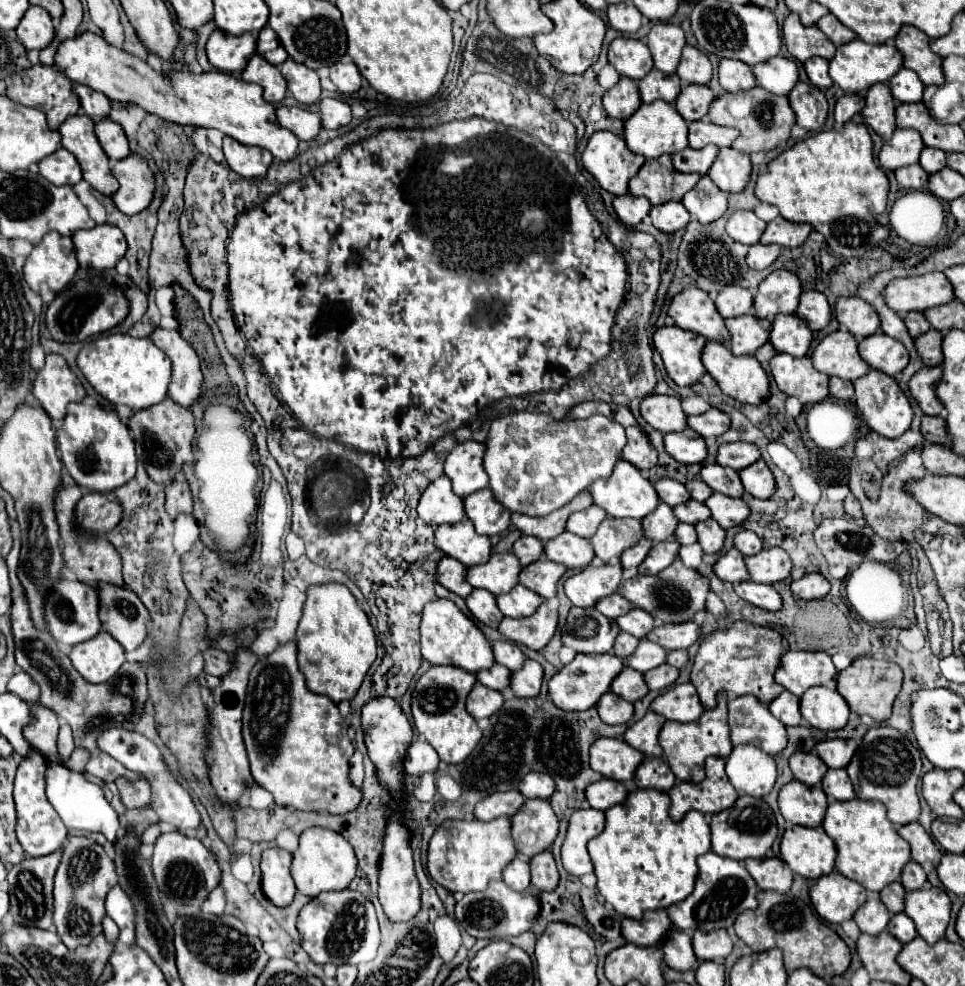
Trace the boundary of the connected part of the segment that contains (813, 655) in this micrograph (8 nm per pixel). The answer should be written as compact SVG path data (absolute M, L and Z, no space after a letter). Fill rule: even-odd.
M786 652L776 670L776 682L788 692L802 696L812 686L822 686L836 676L836 668L826 652Z

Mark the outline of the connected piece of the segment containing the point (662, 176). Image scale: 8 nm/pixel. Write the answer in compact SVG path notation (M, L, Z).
M668 154L646 160L640 172L628 182L632 196L646 196L652 206L680 200L700 180L700 174L682 174L672 166Z

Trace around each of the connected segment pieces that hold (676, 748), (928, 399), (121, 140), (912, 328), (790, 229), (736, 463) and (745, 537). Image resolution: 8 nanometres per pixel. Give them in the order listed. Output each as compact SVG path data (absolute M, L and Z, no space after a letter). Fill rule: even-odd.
M726 692L718 694L718 704L712 710L704 710L702 716L694 722L666 722L660 730L660 746L664 748L666 762L674 776L682 782L698 784L704 780L704 760L708 756L726 758L732 752L730 730L728 730L728 710L726 710Z
M922 366L922 370L918 370L918 374L914 374L908 382L912 398L918 402L922 412L928 416L944 416L946 414L944 406L938 402L938 398L934 394L934 384L940 378L942 378L942 366L934 366L934 368Z
M102 118L102 122L94 124L94 130L96 130L94 134L96 134L102 150L106 152L106 156L112 162L118 162L130 154L128 140L126 140L122 126L116 124L112 118Z
M910 312L910 314L906 314L904 324L906 324L908 332L912 334L912 338L916 338L916 336L924 334L924 332L930 328L930 324L926 322L926 318L924 318L924 314L922 314L922 312Z
M778 216L766 226L760 242L762 244L778 244L784 248L796 248L796 246L804 244L804 240L808 238L810 232L812 232L812 226L794 224L794 222L784 220L782 216Z
M732 442L732 444L720 444L716 462L734 470L742 470L750 464L754 464L760 458L760 450L754 444L748 442Z
M740 528L740 530L736 532L736 536L734 536L734 546L736 546L742 554L752 556L752 554L758 554L758 550L762 550L762 540L760 540L754 532L750 532L750 530L746 530L746 528Z

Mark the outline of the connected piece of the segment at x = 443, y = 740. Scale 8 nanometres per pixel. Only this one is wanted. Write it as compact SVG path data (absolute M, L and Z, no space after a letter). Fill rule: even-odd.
M432 666L426 670L412 692L412 720L418 732L432 744L440 760L446 764L458 764L468 758L482 738L482 730L476 720L466 712L466 696L476 684L476 676L456 666Z

